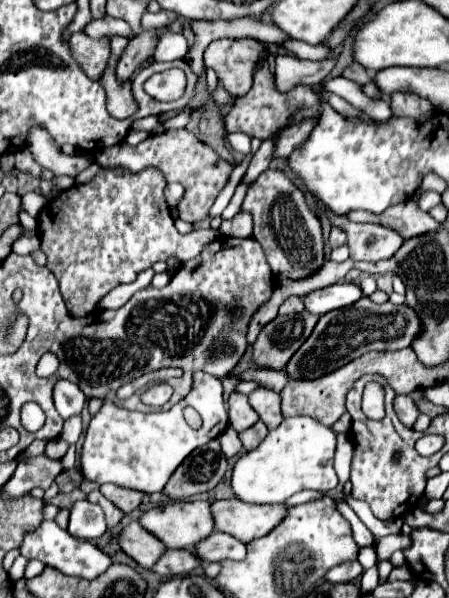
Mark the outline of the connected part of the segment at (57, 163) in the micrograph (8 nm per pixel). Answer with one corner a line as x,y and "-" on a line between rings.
32,129
28,137
28,149
32,151
34,161
40,167
48,167
56,177
66,175
66,177
76,179
76,175
90,165
90,159
80,153
64,155
60,147
42,129

